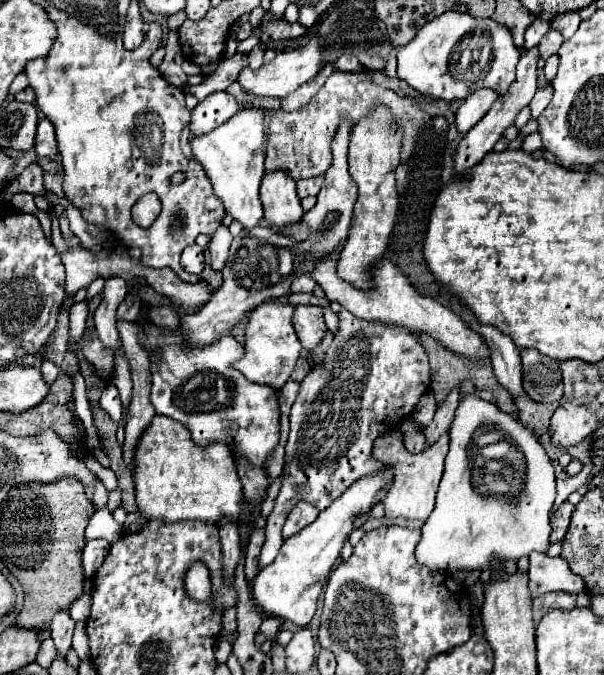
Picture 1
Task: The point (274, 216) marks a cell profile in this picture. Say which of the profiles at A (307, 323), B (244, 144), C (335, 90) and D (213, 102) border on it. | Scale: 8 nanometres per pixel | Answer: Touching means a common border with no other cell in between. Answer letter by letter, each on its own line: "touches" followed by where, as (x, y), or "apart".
A: apart
B: touches (260, 199)
C: touches (286, 172)
D: apart

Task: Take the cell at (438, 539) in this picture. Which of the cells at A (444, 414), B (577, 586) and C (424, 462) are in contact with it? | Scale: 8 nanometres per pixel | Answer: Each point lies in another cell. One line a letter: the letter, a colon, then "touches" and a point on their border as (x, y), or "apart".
A: touches (454, 415)
B: touches (537, 551)
C: touches (441, 476)

